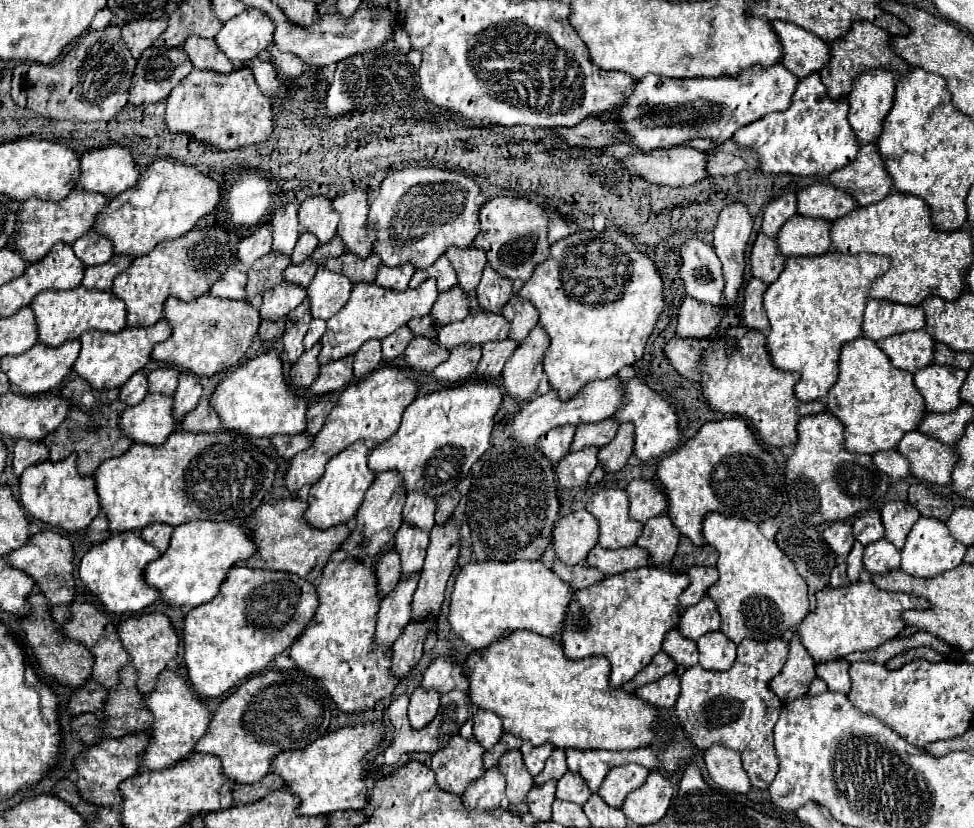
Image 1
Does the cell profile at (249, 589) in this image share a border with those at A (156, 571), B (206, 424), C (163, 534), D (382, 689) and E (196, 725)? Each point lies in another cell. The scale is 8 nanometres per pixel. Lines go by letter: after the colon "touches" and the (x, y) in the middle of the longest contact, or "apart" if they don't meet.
A: touches (218, 592)
B: apart
C: apart
D: touches (312, 620)
E: touches (193, 689)

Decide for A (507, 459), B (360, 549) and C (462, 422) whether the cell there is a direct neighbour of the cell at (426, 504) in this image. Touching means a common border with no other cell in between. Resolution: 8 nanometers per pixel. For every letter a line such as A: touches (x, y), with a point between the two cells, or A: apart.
A: apart
B: touches (403, 507)
C: touches (423, 494)

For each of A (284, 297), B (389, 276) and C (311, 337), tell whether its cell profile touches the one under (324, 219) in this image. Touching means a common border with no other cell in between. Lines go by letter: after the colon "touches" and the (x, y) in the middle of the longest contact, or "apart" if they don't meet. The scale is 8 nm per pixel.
A: apart
B: apart
C: apart

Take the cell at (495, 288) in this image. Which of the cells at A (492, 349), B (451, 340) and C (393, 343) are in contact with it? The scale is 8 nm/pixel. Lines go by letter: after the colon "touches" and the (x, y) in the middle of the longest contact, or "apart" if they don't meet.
A: apart
B: touches (491, 311)
C: apart

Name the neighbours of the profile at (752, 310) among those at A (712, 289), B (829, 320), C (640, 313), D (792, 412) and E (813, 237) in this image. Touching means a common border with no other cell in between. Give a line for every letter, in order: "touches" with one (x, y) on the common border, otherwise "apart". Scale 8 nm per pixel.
A: apart
B: touches (764, 309)
C: apart
D: touches (755, 329)
E: apart

